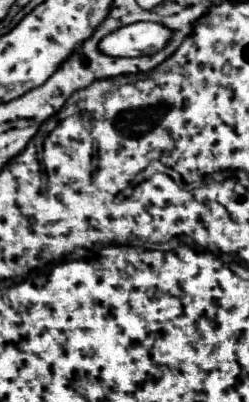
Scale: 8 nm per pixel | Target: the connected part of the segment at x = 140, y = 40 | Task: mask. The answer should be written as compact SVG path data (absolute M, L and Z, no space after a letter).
M136 22L104 36L98 42L98 50L108 56L146 56L162 50L162 46L166 46L166 38L170 38L170 30L162 30L162 26L158 26L156 22Z

